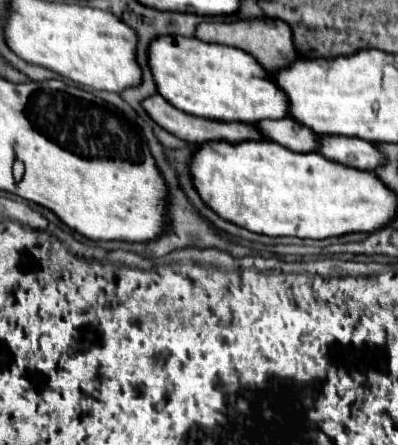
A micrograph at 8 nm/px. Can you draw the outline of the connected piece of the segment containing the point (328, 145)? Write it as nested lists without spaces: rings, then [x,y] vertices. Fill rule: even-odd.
[[[322,135],[316,139],[318,153],[334,163],[354,169],[374,169],[382,163],[382,153],[364,139],[342,137],[342,135]]]

